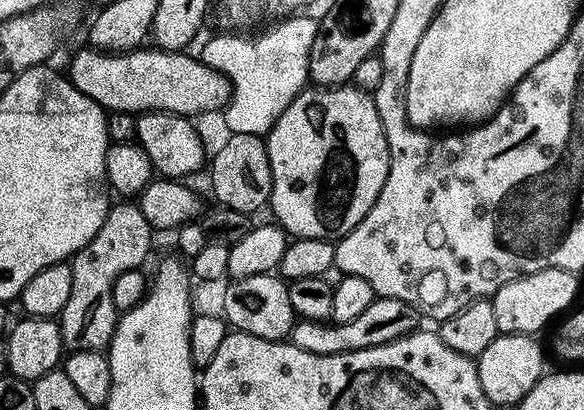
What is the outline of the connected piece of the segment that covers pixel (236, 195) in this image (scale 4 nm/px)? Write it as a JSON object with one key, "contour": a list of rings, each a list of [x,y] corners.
{"contour":[[[229,134],[226,137],[221,149],[214,156],[212,153],[211,163],[207,168],[209,184],[217,199],[214,201],[223,208],[256,214],[261,207],[269,204],[269,195],[273,189],[271,162],[265,140],[255,134]]]}

